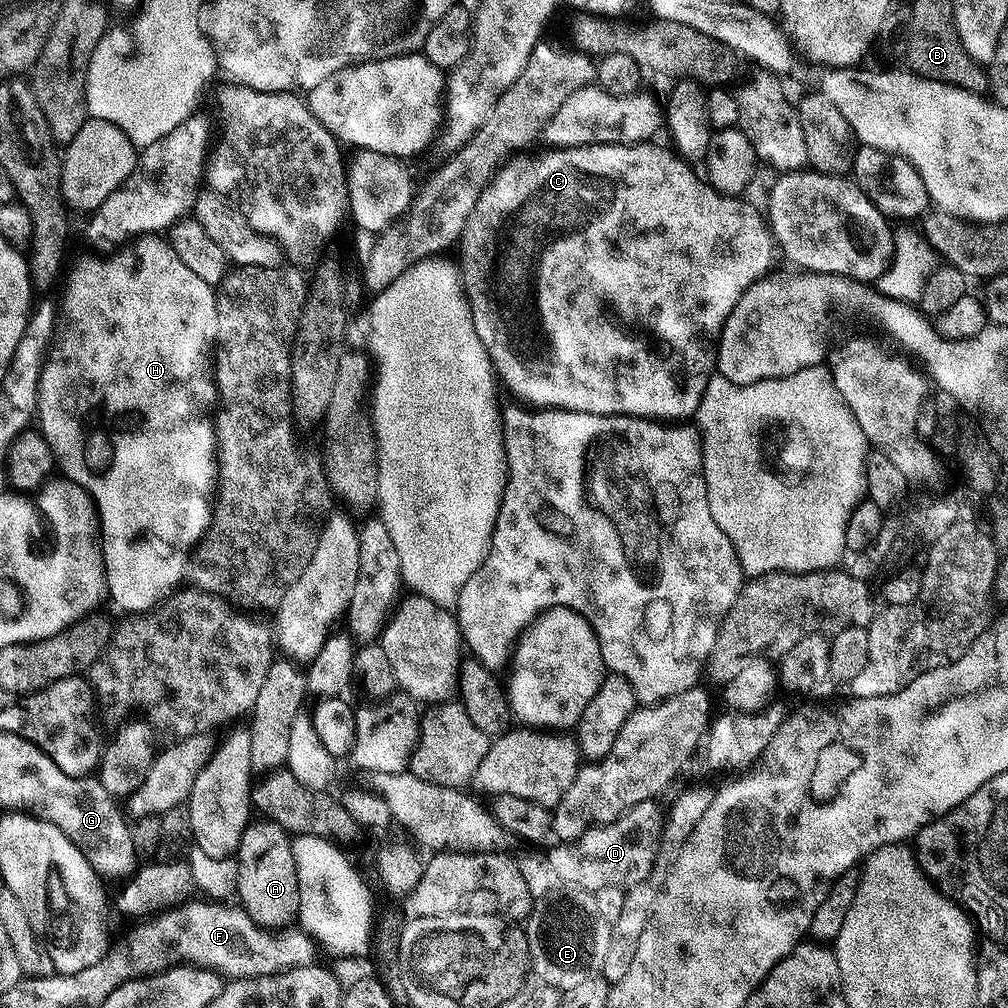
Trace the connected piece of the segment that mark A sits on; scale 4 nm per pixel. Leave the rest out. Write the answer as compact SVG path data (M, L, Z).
M260 818L256 821L249 823L248 827L245 828L244 833L240 838L240 844L236 848L236 855L234 861L237 864L237 884L235 895L240 898L238 900L239 907L244 909L246 914L250 914L250 918L255 924L261 924L263 928L271 928L273 930L279 930L281 928L287 928L293 923L300 915L300 903L298 902L298 874L296 873L296 863L294 862L294 854L292 853L292 842L289 833L285 832L283 827L278 824L272 823L267 818Z

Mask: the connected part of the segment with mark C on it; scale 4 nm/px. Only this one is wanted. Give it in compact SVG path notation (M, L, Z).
M645 142L642 144L588 144L585 148L566 148L554 150L550 155L544 156L541 160L536 160L533 164L512 164L501 167L496 175L492 177L491 184L485 188L478 198L474 210L464 227L464 233L460 236L458 251L460 258L464 262L464 272L462 270L462 287L467 303L472 312L474 330L482 342L482 346L488 355L495 375L501 382L517 396L517 401L523 402L528 406L542 408L565 408L567 412L589 412L599 416L643 416L645 418L659 418L664 422L684 422L689 418L695 417L698 406L702 402L702 394L708 385L708 379L714 375L716 368L716 345L720 339L720 332L724 329L726 318L734 310L734 306L742 298L742 294L754 282L765 279L773 271L772 259L778 256L778 245L772 238L772 230L768 227L768 221L752 204L747 204L744 198L735 196L723 196L716 191L707 179L695 176L691 172L689 165L685 163L679 155L667 152L664 148L655 148L655 143Z

